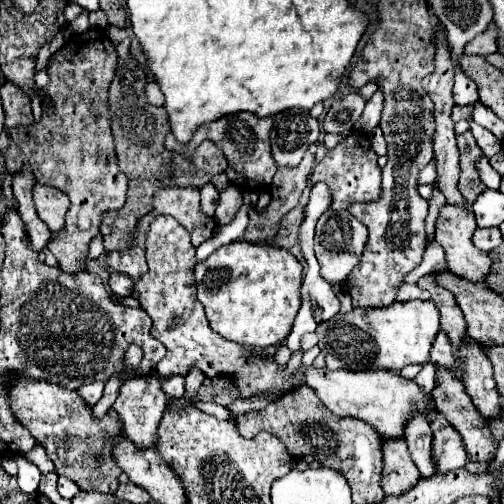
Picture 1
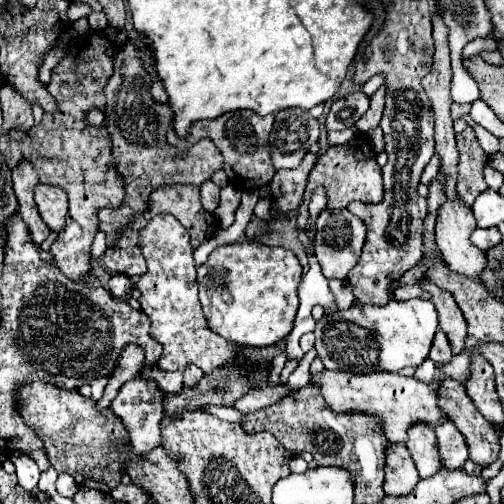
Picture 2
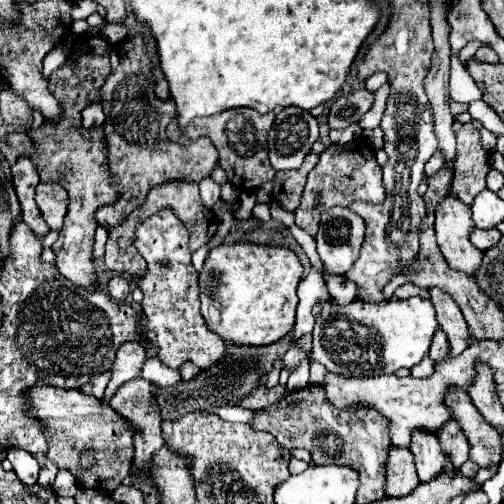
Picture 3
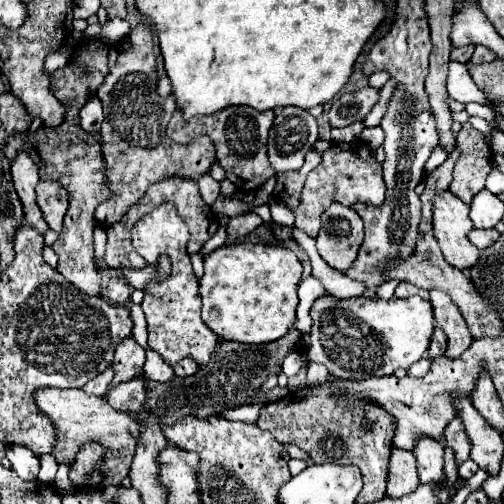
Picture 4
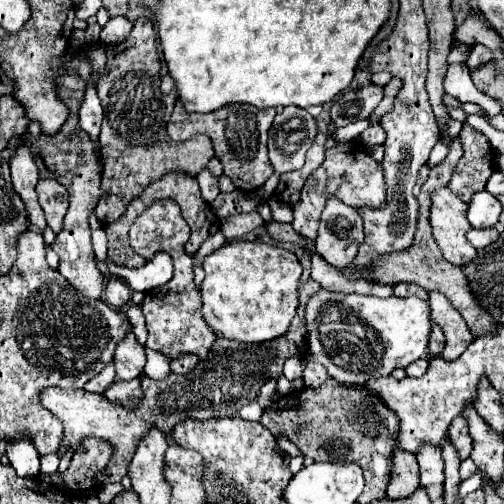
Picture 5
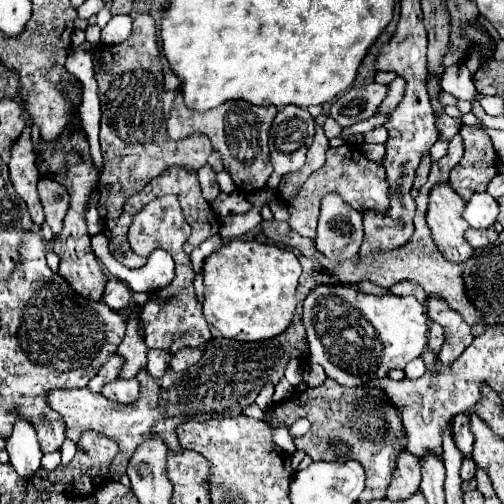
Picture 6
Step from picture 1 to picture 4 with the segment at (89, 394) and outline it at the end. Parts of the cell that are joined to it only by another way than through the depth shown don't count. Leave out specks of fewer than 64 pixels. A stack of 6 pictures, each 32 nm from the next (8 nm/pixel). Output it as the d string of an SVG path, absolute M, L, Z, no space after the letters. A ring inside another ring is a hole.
M108 368L108 370L104 370L102 374L98 374L96 378L92 378L82 390L88 392L88 394L104 396L104 394L106 394L106 388L108 388L108 384L110 384L110 380L112 380L112 376L114 376L114 372L112 372L112 368Z

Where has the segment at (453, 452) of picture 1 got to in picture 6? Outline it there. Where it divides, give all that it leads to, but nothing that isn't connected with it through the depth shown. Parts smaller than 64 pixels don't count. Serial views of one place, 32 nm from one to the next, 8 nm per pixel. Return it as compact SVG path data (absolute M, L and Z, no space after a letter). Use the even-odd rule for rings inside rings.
M458 414L452 420L452 438L456 442L456 446L460 448L462 456L466 458L472 452L472 444L474 444L474 436L470 432L470 422L466 414Z

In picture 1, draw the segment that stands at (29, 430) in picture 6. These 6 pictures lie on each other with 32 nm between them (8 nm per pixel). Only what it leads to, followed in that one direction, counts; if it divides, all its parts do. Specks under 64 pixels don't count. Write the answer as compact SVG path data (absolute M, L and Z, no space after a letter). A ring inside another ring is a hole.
M16 456L14 460L18 462L18 486L20 486L20 490L26 494L36 492L40 478L42 478L40 470L34 464L30 464L24 456Z

